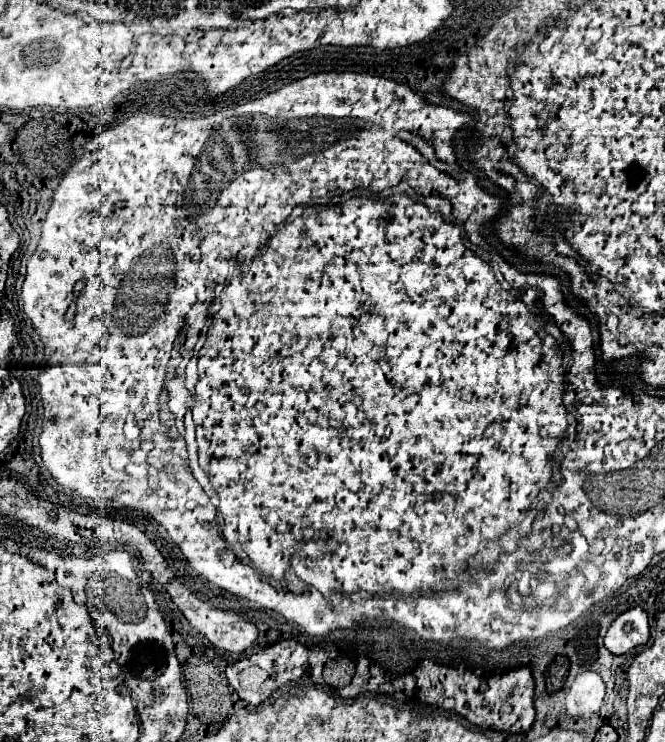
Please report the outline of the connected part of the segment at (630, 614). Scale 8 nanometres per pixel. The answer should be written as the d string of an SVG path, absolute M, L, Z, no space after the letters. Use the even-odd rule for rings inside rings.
M635 606L615 618L605 636L605 646L613 654L625 654L635 646L645 644L647 640L649 640L647 612Z

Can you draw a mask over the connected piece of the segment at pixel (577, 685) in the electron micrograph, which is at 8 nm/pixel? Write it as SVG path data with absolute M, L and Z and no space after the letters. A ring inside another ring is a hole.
M583 672L575 678L567 694L567 714L571 718L589 718L599 712L605 698L605 684L597 672Z

